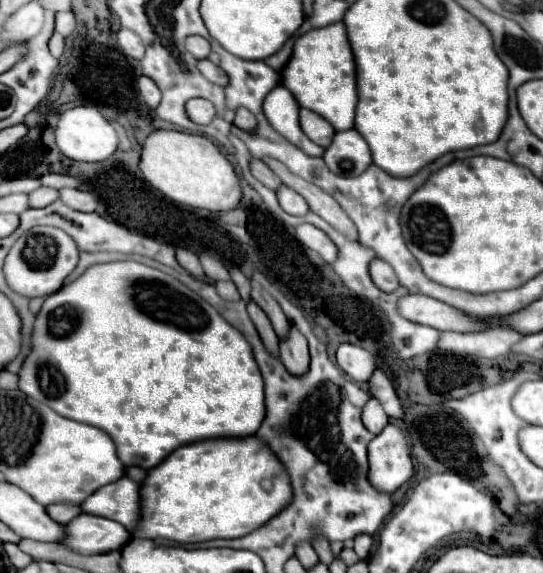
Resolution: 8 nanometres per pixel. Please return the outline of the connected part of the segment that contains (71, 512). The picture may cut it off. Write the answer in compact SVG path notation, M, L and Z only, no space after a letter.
M51 504L51 506L47 506L47 514L59 524L67 524L67 522L71 522L71 518L79 516L81 510L75 504Z

